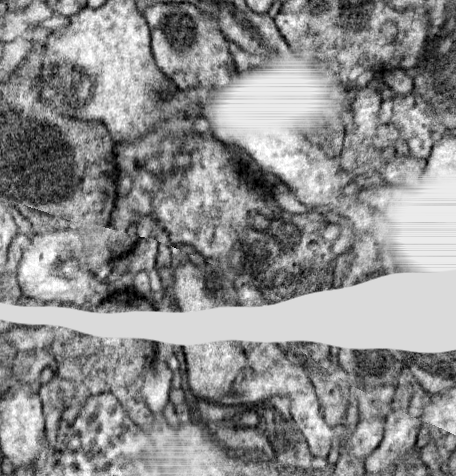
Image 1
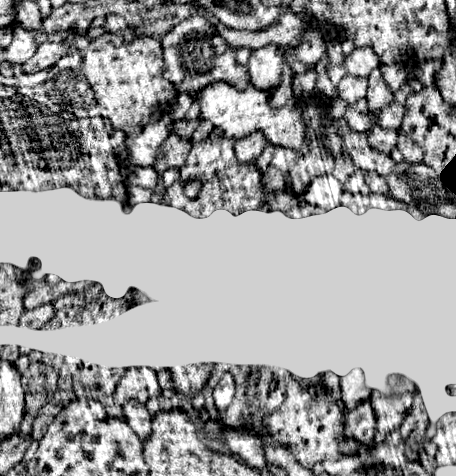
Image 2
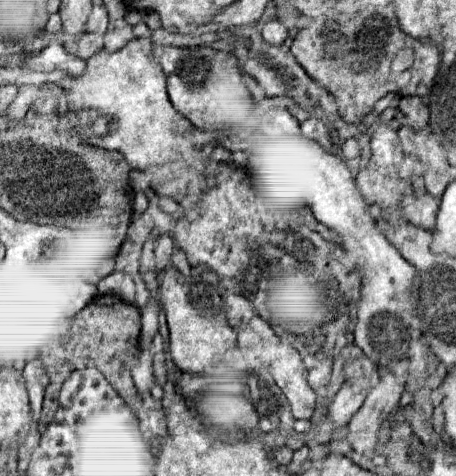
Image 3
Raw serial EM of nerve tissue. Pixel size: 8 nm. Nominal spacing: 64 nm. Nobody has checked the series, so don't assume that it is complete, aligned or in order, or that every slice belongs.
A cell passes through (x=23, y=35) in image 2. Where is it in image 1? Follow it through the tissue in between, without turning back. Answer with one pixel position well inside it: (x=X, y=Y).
(x=15, y=25)

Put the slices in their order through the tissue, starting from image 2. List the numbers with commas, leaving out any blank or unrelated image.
2, 1, 3

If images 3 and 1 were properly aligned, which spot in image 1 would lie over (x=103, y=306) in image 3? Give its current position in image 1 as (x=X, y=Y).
(x=119, y=303)

